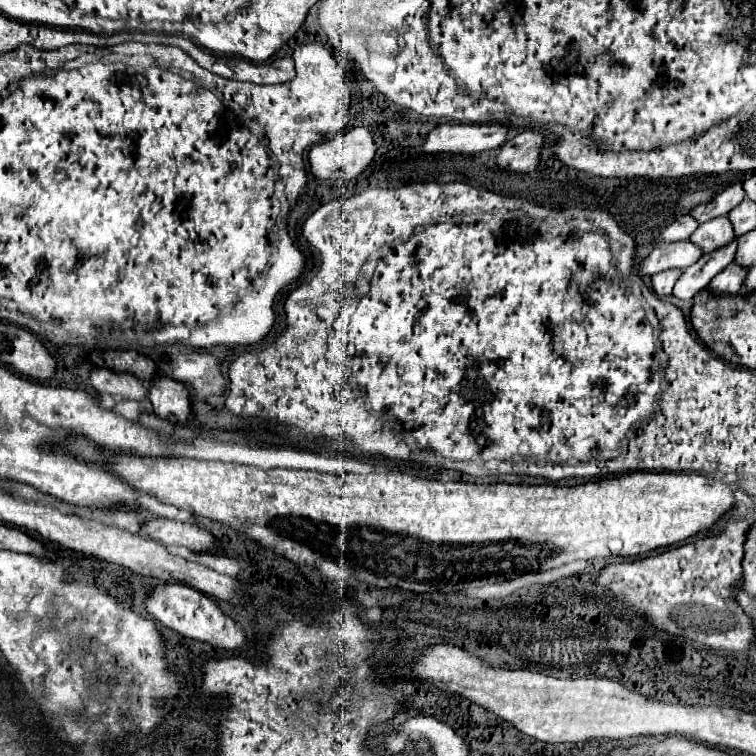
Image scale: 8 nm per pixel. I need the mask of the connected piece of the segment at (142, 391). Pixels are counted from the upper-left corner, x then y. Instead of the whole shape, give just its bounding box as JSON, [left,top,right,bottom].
[90,367,148,403]

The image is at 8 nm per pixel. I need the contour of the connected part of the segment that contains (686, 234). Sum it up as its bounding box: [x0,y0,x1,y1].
[662,213,698,241]

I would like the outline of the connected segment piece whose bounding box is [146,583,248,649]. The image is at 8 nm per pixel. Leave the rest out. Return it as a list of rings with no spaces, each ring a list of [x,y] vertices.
[[[180,583],[154,589],[154,593],[146,599],[146,611],[156,621],[160,621],[162,625],[182,633],[184,637],[206,641],[206,643],[220,647],[220,649],[240,649],[248,643],[246,631],[234,619],[224,615],[222,609],[210,597],[206,597],[204,593],[200,593],[192,587],[180,585]]]

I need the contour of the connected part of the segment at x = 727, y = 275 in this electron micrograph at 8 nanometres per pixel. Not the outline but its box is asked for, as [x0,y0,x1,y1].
[708,263,748,295]

